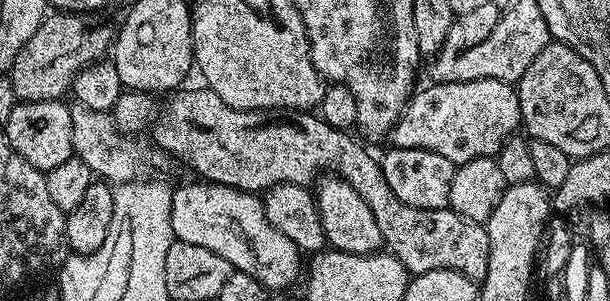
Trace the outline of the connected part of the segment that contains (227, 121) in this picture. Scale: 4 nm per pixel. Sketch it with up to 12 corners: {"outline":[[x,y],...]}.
{"outline":[[162,103],[155,142],[248,192],[324,172],[373,208],[408,275],[489,272],[484,223],[393,196],[383,167],[311,112]]}

